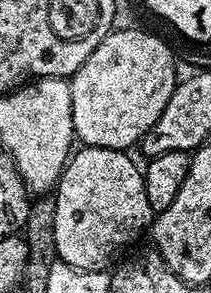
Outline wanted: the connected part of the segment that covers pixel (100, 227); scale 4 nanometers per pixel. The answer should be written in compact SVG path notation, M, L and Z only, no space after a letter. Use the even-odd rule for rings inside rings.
M83 146L80 149L67 161L63 173L59 175L59 182L53 189L55 213L51 216L51 236L55 239L55 252L59 255L56 257L62 263L73 266L78 272L107 272L128 251L126 248L142 232L144 235L148 231L152 223L153 213L149 197L145 195L144 169L140 165L138 168L127 157L128 153L118 148Z

